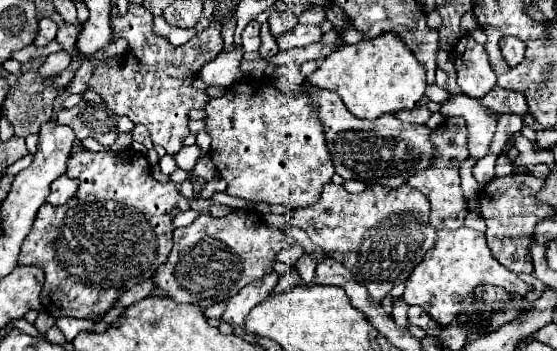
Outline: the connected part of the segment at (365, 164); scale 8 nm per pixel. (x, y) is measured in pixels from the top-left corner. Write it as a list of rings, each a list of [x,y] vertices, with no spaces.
[[[320,89],[318,93],[310,95],[314,103],[320,105],[318,117],[322,119],[322,125],[326,125],[326,141],[328,151],[332,155],[336,173],[344,179],[356,179],[364,181],[366,185],[390,185],[398,187],[404,185],[408,177],[412,177],[416,171],[428,169],[434,161],[434,143],[430,141],[432,129],[426,125],[410,125],[400,121],[394,115],[382,115],[382,119],[366,121],[366,119],[354,119],[350,111],[346,111],[346,105],[338,95]]]

